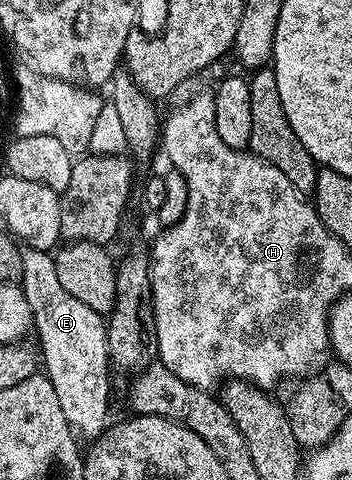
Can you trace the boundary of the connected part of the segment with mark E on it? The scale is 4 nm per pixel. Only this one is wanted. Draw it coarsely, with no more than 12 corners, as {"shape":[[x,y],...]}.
{"shape":[[45,249],[20,284],[44,375],[79,438],[108,428],[107,318]]}

